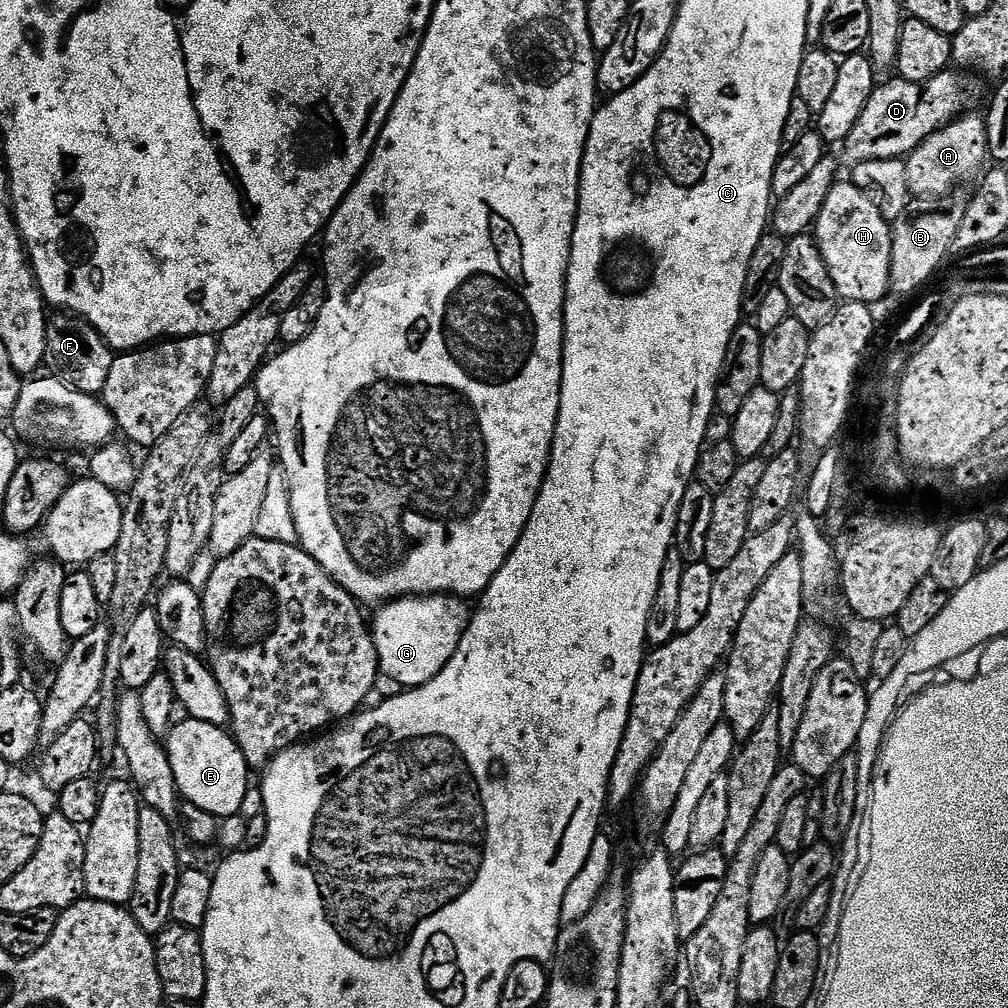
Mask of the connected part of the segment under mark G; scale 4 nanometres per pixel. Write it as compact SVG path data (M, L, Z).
M437 594L434 596L401 596L398 600L387 601L379 609L380 613L370 624L372 641L378 650L380 671L389 676L401 689L417 688L430 678L434 678L454 658L454 650L458 650L458 642L462 642L462 634L466 630L470 619L470 604L467 599L451 594Z

